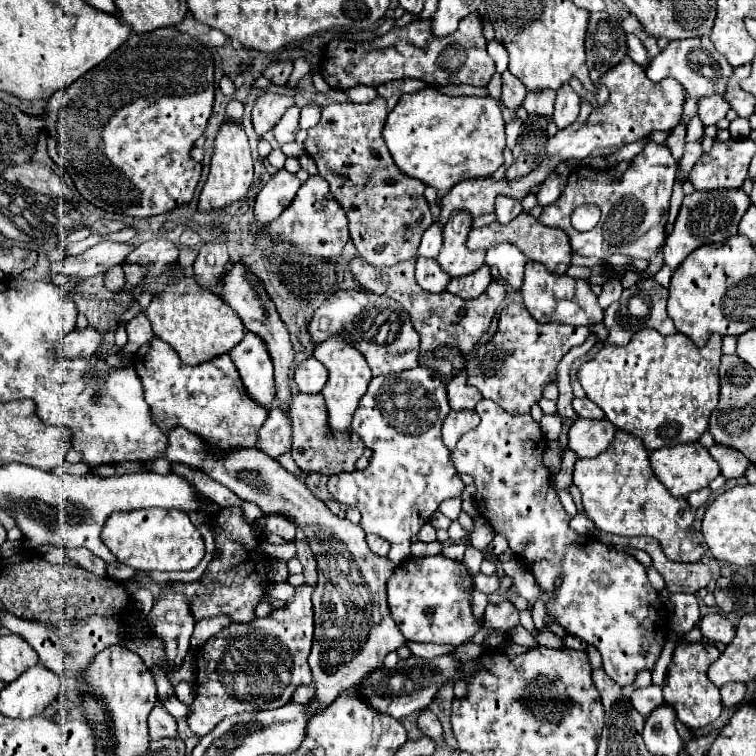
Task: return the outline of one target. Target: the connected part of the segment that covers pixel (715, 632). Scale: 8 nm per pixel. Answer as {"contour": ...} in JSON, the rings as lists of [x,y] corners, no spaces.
{"contour":[[[709,613],[701,619],[701,633],[705,639],[711,641],[721,641],[721,643],[731,643],[735,635],[735,627],[723,613]]]}

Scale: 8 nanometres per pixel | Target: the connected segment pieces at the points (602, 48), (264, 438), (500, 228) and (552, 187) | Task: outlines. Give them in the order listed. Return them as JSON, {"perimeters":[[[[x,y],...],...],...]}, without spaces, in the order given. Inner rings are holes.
{"perimeters":[[[[591,13],[585,47],[589,75],[595,85],[603,73],[627,57],[625,31],[621,29],[619,21],[607,13]]],[[[275,401],[269,409],[267,421],[259,431],[259,449],[271,457],[291,451],[291,421]]],[[[527,211],[519,213],[519,217],[515,217],[509,225],[499,225],[497,221],[487,225],[487,227],[481,227],[481,229],[473,229],[469,233],[469,239],[467,239],[467,249],[471,251],[477,251],[477,249],[491,249],[493,245],[499,245],[499,243],[511,243],[515,247],[521,249],[521,253],[529,259],[529,261],[537,261],[541,265],[547,267],[547,271],[555,273],[555,275],[565,275],[567,269],[569,269],[569,261],[571,261],[571,245],[569,245],[569,239],[563,231],[559,229],[551,229],[551,227],[545,227],[545,225],[539,225],[539,221],[529,215]]],[[[551,175],[547,177],[547,181],[541,185],[541,191],[537,193],[537,205],[545,207],[551,205],[553,201],[557,201],[557,197],[563,193],[565,189],[565,179],[559,175]]]]}

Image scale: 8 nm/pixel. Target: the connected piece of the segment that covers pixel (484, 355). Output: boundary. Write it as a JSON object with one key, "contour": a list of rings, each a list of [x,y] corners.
{"contour":[[[513,301],[499,313],[499,325],[497,325],[495,335],[485,345],[479,345],[471,353],[471,361],[467,361],[467,367],[465,367],[467,385],[479,389],[485,399],[497,401],[511,415],[529,413],[531,405],[541,401],[543,387],[557,381],[557,363],[563,359],[563,355],[569,349],[573,349],[575,345],[585,343],[589,335],[591,335],[589,329],[583,329],[583,327],[571,327],[571,325],[559,325],[559,323],[551,323],[551,325],[537,323],[527,313],[525,305],[521,301]]]}

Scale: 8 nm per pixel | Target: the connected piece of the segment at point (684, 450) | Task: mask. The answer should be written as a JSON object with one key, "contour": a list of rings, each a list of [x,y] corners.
{"contour":[[[687,443],[687,445],[675,445],[675,447],[657,449],[657,451],[651,453],[651,467],[653,467],[655,477],[675,497],[687,497],[689,493],[703,489],[719,475],[717,461],[709,455],[709,451],[701,443]]]}

